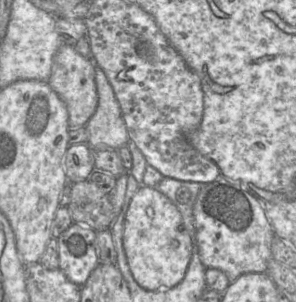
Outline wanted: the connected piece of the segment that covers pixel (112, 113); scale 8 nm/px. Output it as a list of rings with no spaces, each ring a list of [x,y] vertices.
[[[95,66],[95,83],[98,94],[97,108],[85,125],[88,145],[92,151],[116,150],[127,146],[128,131],[114,90],[104,71]]]

